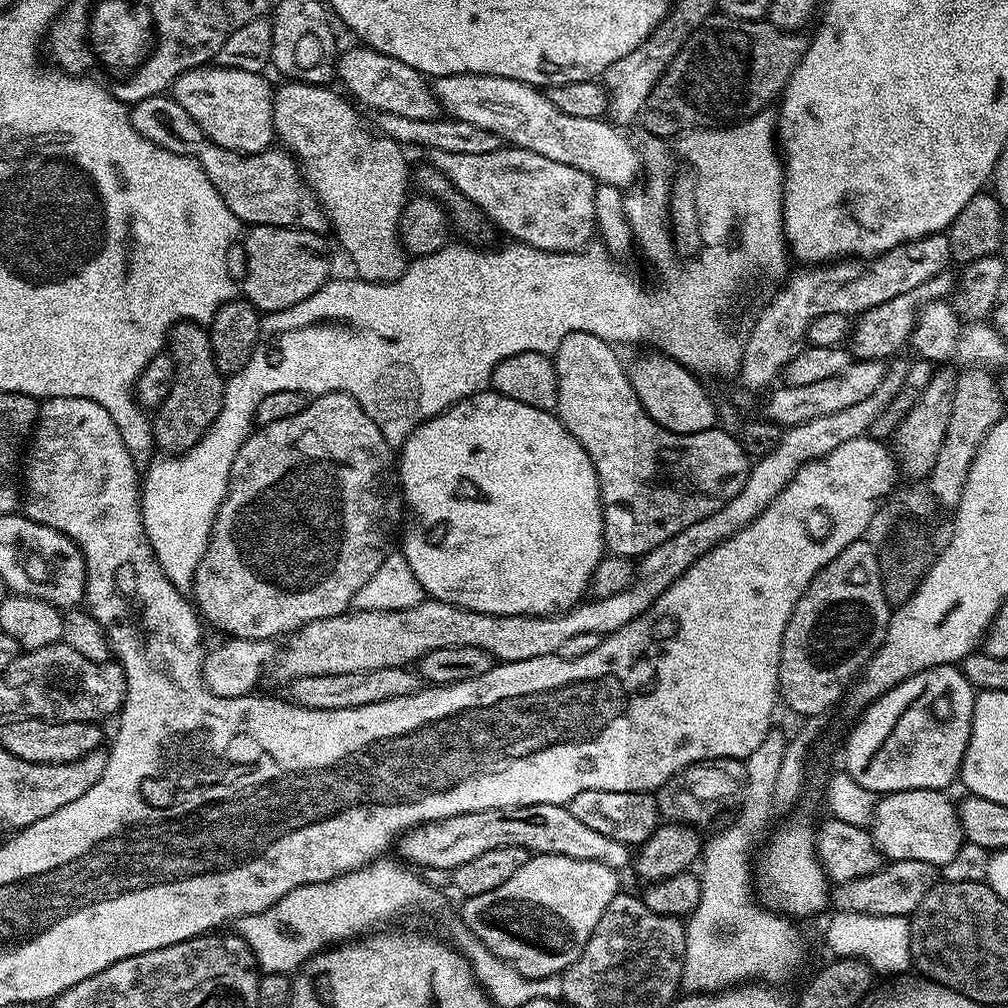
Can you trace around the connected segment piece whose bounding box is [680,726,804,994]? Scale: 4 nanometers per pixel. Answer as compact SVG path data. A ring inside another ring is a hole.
M774 726L763 739L761 746L758 746L758 749L747 757L745 760L747 782L740 806L732 818L734 820L714 836L709 839L707 837L701 847L700 867L702 866L702 870L700 869L698 874L700 900L695 910L687 917L684 928L686 953L683 955L682 978L680 979L683 993L710 992L715 994L727 987L735 987L753 980L784 980L804 952L804 942L795 925L797 923L791 917L775 909L762 904L760 906L754 894L754 890L756 891L753 872L754 848L758 841L757 846L763 841L770 816L774 814L774 787L777 775L779 775L782 756L784 756L786 741L785 732Z

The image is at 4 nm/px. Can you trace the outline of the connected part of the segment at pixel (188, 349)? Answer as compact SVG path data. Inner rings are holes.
M191 322L174 325L168 333L166 348L176 364L174 382L170 386L170 394L166 394L151 417L152 438L161 453L179 454L189 452L200 441L202 434L206 434L214 418L218 418L218 410L222 410L226 380L214 362L207 327Z

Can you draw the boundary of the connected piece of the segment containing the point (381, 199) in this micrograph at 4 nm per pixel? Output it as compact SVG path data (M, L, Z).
M284 82L281 88L277 87L275 89L272 98L272 126L274 136L287 151L295 156L297 164L300 165L300 173L304 176L304 180L308 183L309 188L312 189L312 195L315 196L320 204L320 209L326 213L328 217L330 232L336 235L336 240L340 243L341 250L348 255L349 262L356 267L355 275L359 277L359 279L367 280L369 284L394 282L398 278L402 278L402 274L410 263L409 257L406 255L406 249L404 245L400 243L399 238L400 215L404 212L404 206L410 199L410 191L408 192L408 160L404 157L405 149L397 144L395 140L391 140L389 136L381 136L379 132L373 130L369 125L368 129L367 126L364 125L363 118L356 113L357 107L349 100L349 97L341 94L339 91L337 92L338 93L332 89L332 86L322 84Z

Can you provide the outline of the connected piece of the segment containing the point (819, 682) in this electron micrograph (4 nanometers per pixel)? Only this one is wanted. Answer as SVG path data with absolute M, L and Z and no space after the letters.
M864 538L854 541L834 562L827 564L810 582L802 598L798 598L790 614L780 651L778 696L785 708L804 715L830 713L843 696L845 699L850 681L867 668L886 638L893 609L882 590L877 549L866 541Z

